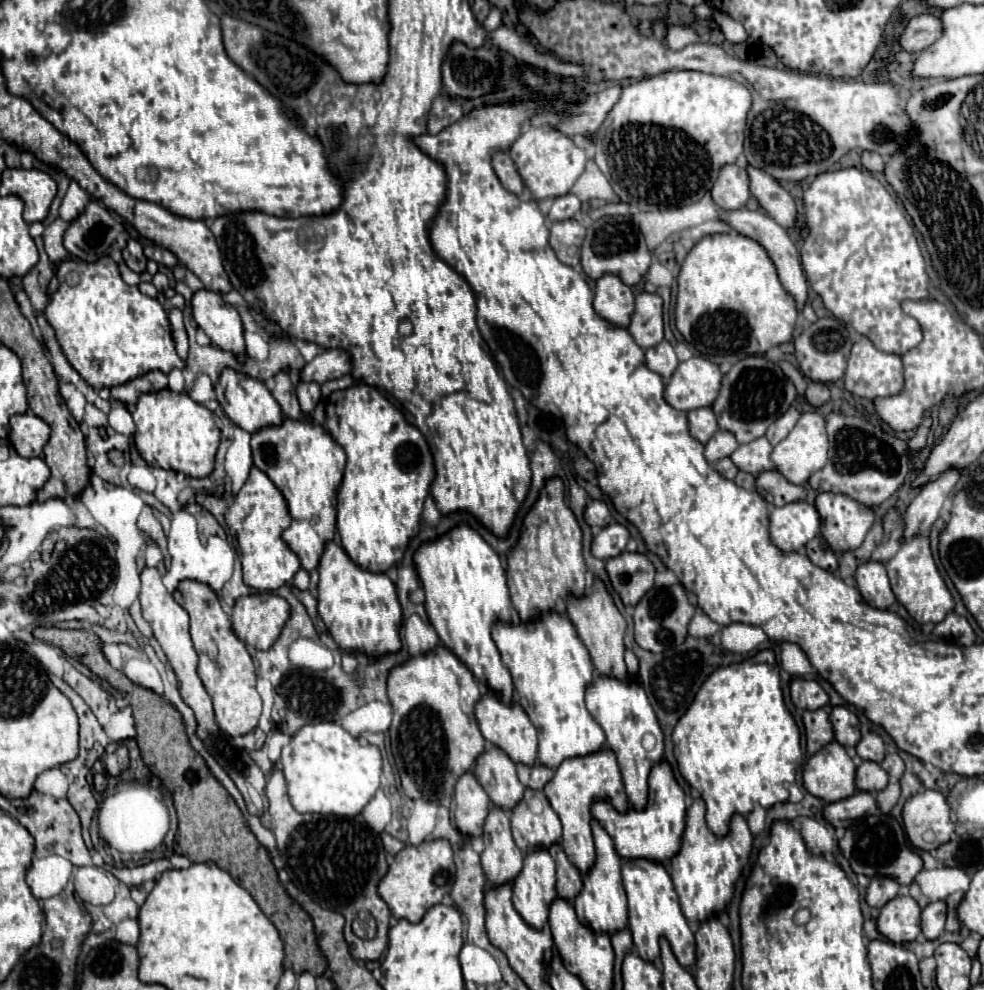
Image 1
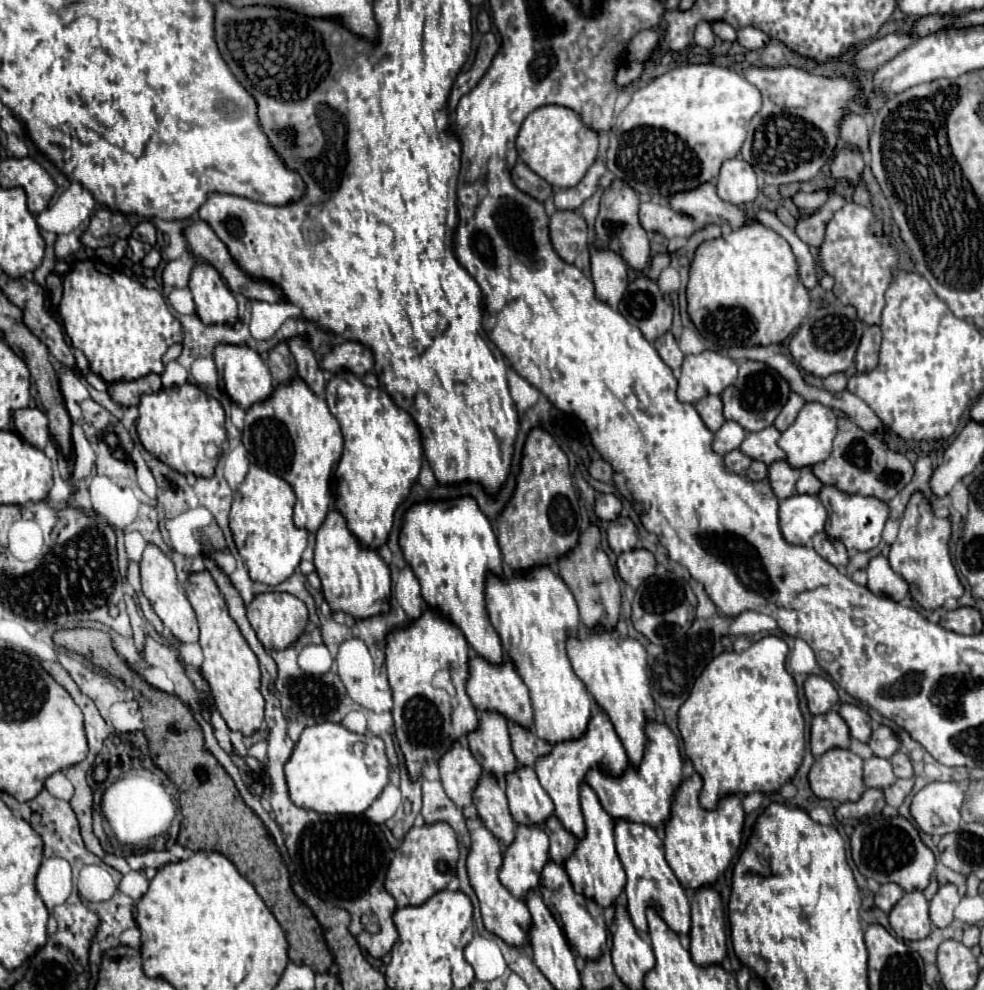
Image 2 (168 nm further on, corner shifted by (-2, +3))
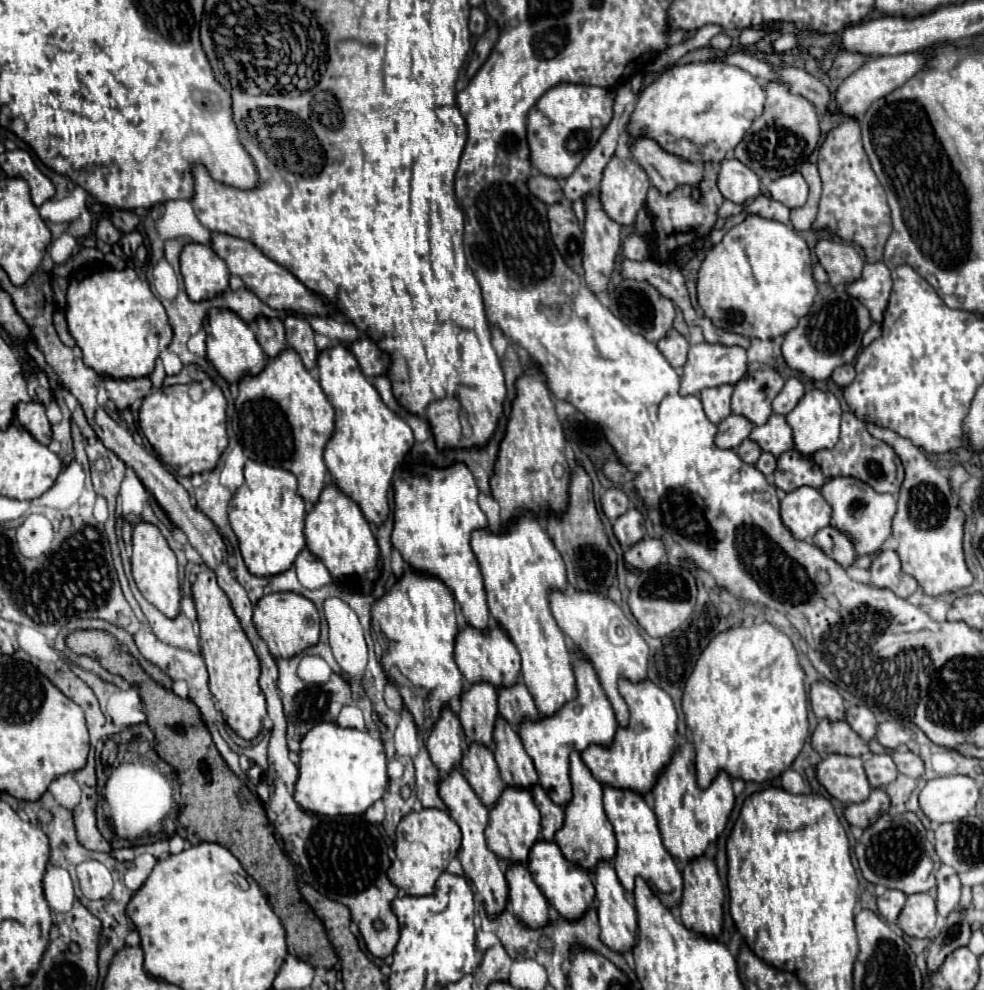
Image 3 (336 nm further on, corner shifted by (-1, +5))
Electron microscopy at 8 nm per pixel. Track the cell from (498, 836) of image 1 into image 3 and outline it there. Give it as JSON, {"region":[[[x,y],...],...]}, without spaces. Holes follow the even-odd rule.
{"region":[[[469,745],[461,761],[461,769],[471,789],[475,791],[475,795],[483,801],[483,805],[487,809],[495,807],[501,793],[505,791],[505,783],[499,777],[499,769],[497,769],[493,751],[489,747]]]}

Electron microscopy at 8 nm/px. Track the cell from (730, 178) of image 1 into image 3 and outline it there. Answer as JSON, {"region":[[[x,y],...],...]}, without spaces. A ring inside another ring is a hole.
{"region":[[[725,159],[721,163],[717,187],[725,199],[743,205],[743,203],[747,203],[759,195],[761,181],[739,159]]]}

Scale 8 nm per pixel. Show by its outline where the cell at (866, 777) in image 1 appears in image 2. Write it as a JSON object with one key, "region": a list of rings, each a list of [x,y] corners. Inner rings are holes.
{"region":[[[870,757],[864,761],[864,783],[866,787],[886,789],[888,785],[894,785],[896,777],[892,773],[892,765],[888,759],[882,757]]]}

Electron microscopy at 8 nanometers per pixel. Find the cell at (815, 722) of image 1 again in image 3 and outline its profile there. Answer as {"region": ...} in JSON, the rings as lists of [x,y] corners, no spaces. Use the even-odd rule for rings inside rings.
{"region":[[[821,719],[811,735],[811,747],[821,757],[831,755],[831,753],[855,755],[855,757],[869,755],[865,741],[845,721]]]}

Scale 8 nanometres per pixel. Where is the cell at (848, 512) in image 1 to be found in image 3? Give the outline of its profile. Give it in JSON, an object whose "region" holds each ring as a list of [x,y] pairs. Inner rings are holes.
{"region":[[[851,477],[829,479],[819,491],[833,509],[831,527],[835,527],[837,531],[841,531],[843,535],[851,539],[857,555],[877,553],[881,543],[891,535],[891,519],[897,511],[897,503],[893,495],[875,493],[871,487],[867,487],[867,483],[859,479],[851,479]]]}

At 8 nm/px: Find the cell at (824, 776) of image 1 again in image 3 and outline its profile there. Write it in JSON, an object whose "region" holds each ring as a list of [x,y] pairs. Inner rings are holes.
{"region":[[[827,755],[819,761],[815,773],[827,793],[843,803],[861,803],[871,793],[861,757]]]}

